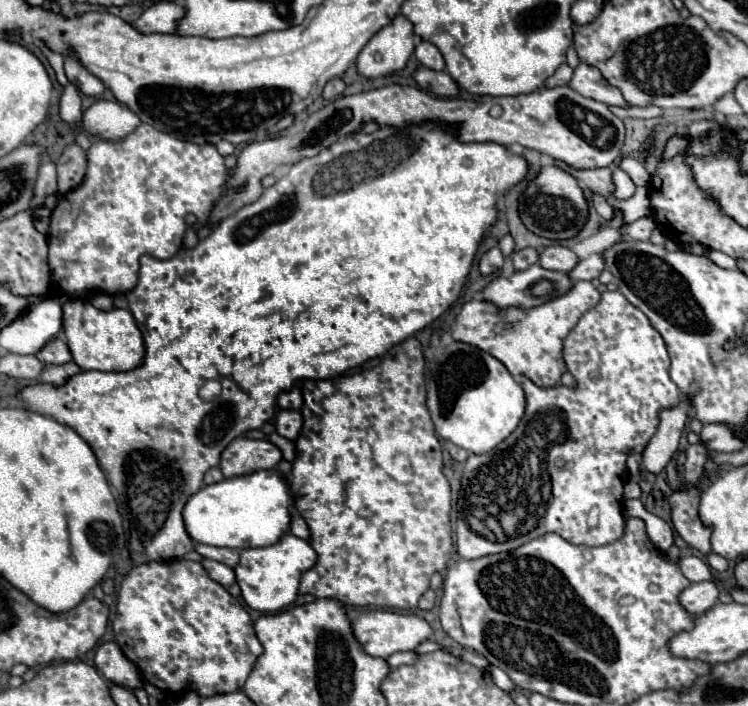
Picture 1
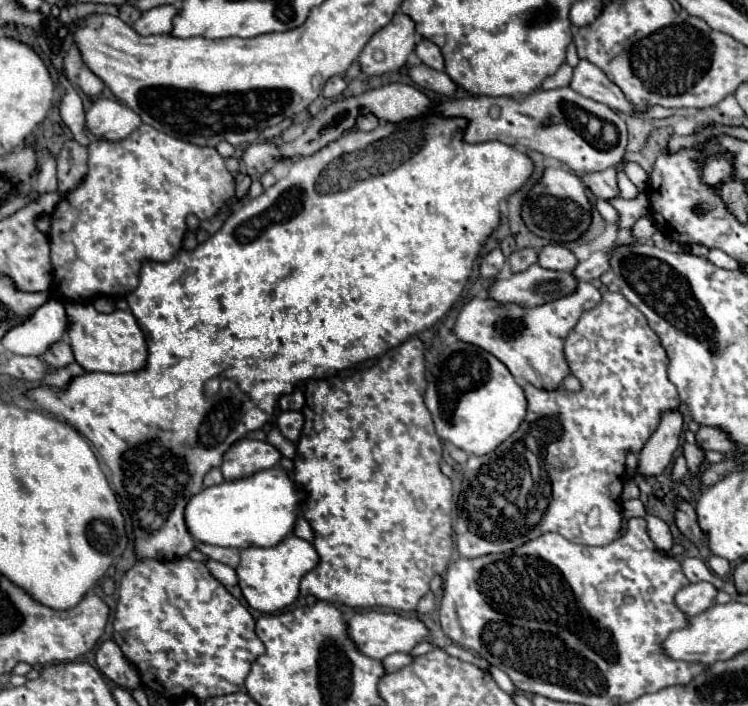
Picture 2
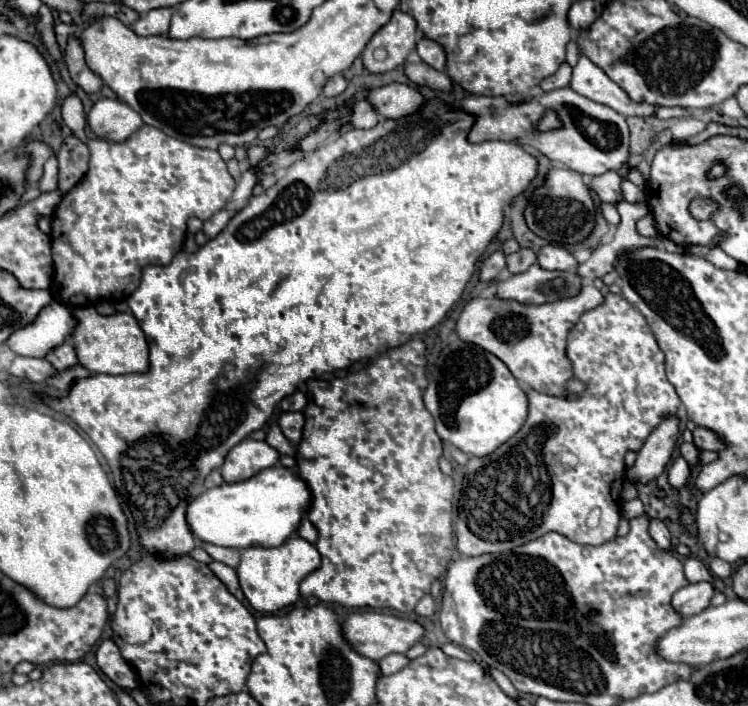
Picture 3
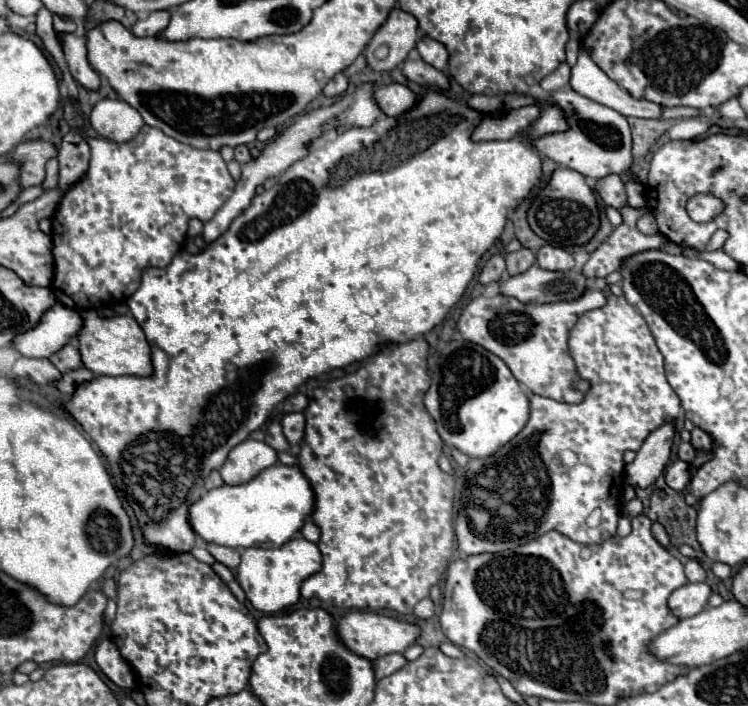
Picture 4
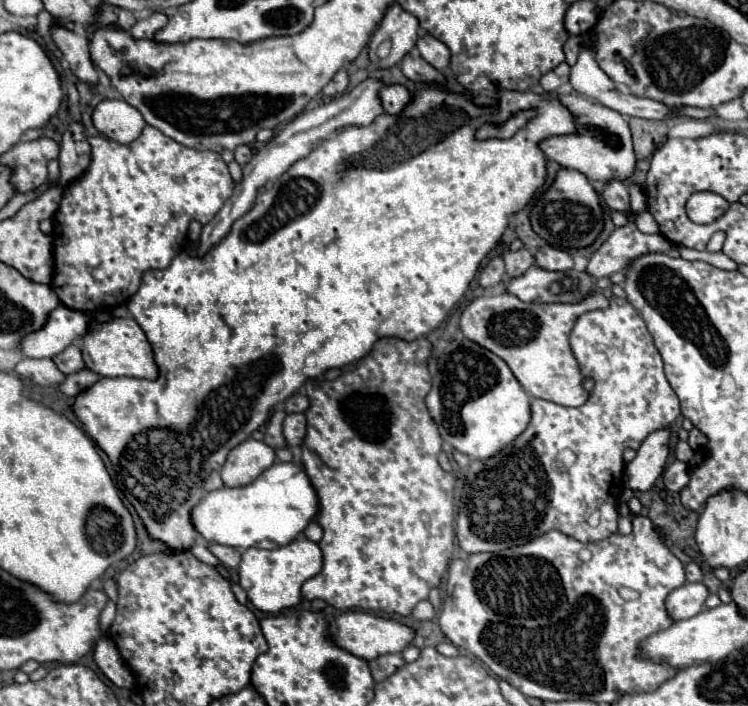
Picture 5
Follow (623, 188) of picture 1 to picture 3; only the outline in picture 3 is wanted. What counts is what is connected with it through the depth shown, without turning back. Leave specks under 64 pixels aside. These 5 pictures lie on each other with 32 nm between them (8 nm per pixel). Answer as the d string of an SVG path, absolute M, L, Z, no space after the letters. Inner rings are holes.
M622 178L622 188L624 188L624 198L626 198L628 202L644 200L644 190L640 190L638 186L634 186L628 178Z

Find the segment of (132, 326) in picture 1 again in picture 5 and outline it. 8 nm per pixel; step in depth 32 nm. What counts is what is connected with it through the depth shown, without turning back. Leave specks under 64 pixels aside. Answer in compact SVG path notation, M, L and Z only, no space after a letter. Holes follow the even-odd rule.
M112 318L108 322L92 320L88 330L82 338L82 358L88 370L96 372L98 376L134 376L134 378L148 378L154 380L158 376L158 368L154 364L152 346L146 340L146 334L132 318Z

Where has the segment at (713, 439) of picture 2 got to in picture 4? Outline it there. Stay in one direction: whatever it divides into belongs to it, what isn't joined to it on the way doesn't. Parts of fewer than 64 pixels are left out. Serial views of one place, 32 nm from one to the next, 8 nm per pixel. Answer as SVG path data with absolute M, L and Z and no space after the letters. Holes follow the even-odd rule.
M694 428L692 430L692 446L696 450L712 450L712 436L708 436L708 432L704 432L702 428Z

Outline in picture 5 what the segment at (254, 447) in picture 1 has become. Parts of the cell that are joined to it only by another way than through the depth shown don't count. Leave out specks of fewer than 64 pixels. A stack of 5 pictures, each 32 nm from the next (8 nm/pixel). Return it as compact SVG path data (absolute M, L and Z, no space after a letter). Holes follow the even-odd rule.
M244 440L238 444L230 454L226 464L220 470L220 476L226 486L244 486L256 480L266 468L276 462L276 452L264 442L258 440Z

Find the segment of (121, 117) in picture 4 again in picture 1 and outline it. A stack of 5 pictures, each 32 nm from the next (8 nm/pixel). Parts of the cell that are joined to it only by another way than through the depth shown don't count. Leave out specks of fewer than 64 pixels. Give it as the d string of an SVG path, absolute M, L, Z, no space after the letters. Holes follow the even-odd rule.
M102 98L82 114L82 130L100 140L120 140L138 124L140 118L130 108Z

